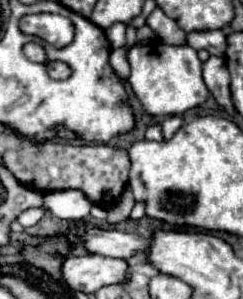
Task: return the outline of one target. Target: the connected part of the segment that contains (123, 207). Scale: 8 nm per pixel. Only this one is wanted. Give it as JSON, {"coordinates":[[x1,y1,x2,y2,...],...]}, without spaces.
{"coordinates":[[126,187,126,193,122,195,122,201,118,205,114,205,114,209,108,209,106,223,116,225,116,223,126,221,130,211,132,211,132,207,134,207,134,197,130,197,130,187]]}

